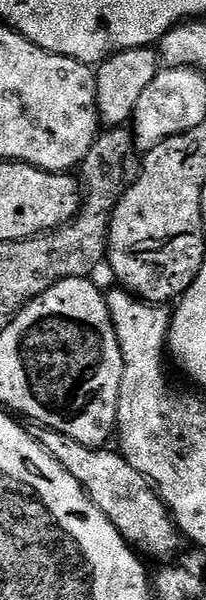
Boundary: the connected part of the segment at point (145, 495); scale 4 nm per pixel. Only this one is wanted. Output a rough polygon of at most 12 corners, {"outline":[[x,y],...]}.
{"outline":[[31,433],[133,549],[175,561],[176,521],[119,451]]}

